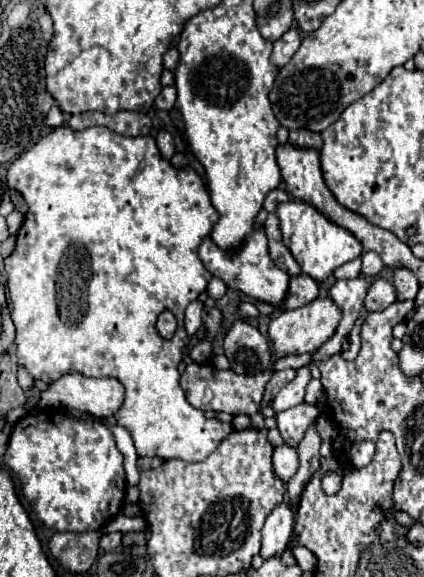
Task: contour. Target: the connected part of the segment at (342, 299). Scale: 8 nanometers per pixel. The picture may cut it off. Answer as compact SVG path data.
M359 275L355 279L339 279L339 281L335 281L335 285L331 289L331 299L337 305L341 305L343 317L341 317L341 323L339 323L333 339L329 339L329 343L325 343L315 353L317 361L341 351L341 343L347 339L353 323L357 321L359 311L363 309L363 301L365 301L367 291L369 291L369 281L363 275Z

